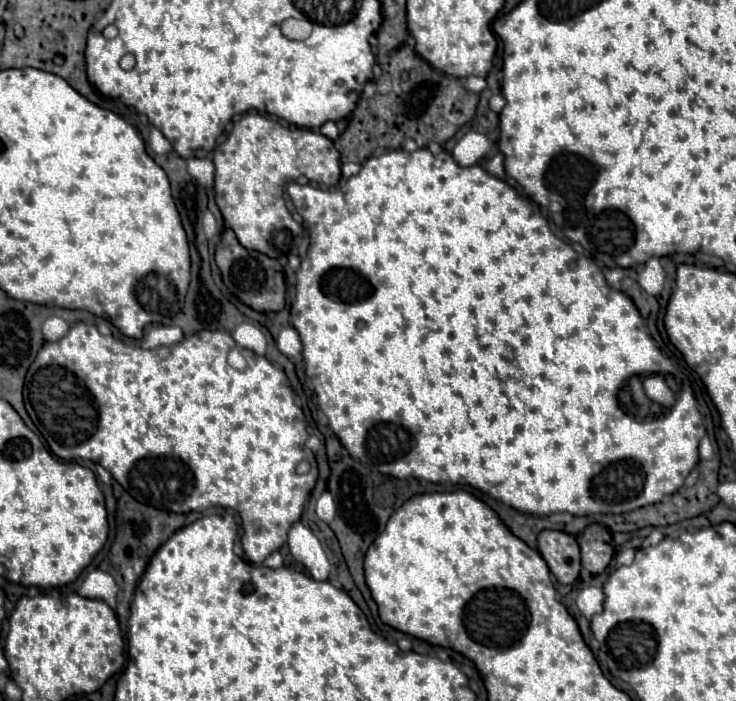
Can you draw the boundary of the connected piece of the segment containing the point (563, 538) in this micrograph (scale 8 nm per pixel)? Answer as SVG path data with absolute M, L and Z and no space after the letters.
M542 530L538 534L538 552L560 584L572 584L580 576L580 548L572 534Z

